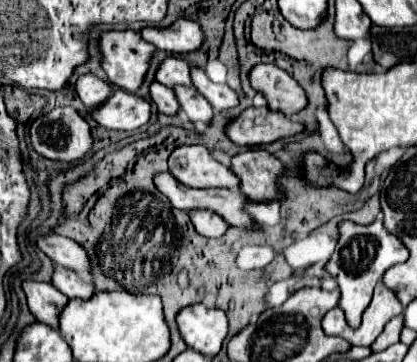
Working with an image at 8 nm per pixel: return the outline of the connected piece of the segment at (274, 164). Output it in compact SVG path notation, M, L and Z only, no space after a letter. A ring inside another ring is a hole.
M247 150L231 158L229 166L239 176L239 190L255 200L277 200L277 176L283 172L283 164L265 150Z

